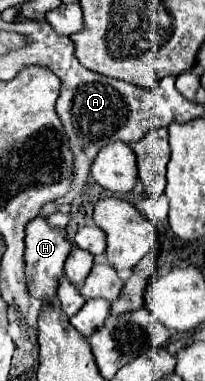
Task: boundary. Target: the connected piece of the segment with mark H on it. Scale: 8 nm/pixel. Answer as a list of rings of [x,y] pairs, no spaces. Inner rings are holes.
[[[35,217],[27,223],[25,229],[25,279],[27,279],[27,291],[33,299],[39,299],[41,303],[53,303],[57,305],[57,287],[59,279],[63,277],[63,265],[69,257],[73,245],[67,239],[65,229],[51,227],[43,217]]]

